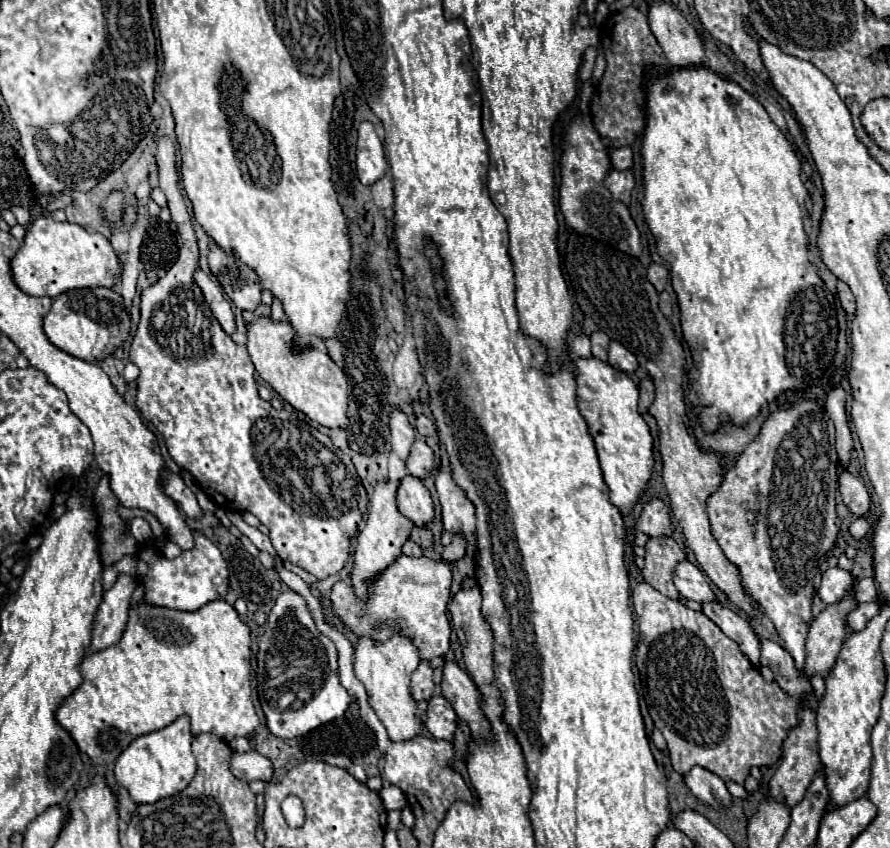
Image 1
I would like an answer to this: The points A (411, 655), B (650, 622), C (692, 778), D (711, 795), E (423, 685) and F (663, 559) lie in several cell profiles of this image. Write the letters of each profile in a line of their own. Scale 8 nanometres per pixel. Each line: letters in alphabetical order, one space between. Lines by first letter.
A
B
C D
E
F

